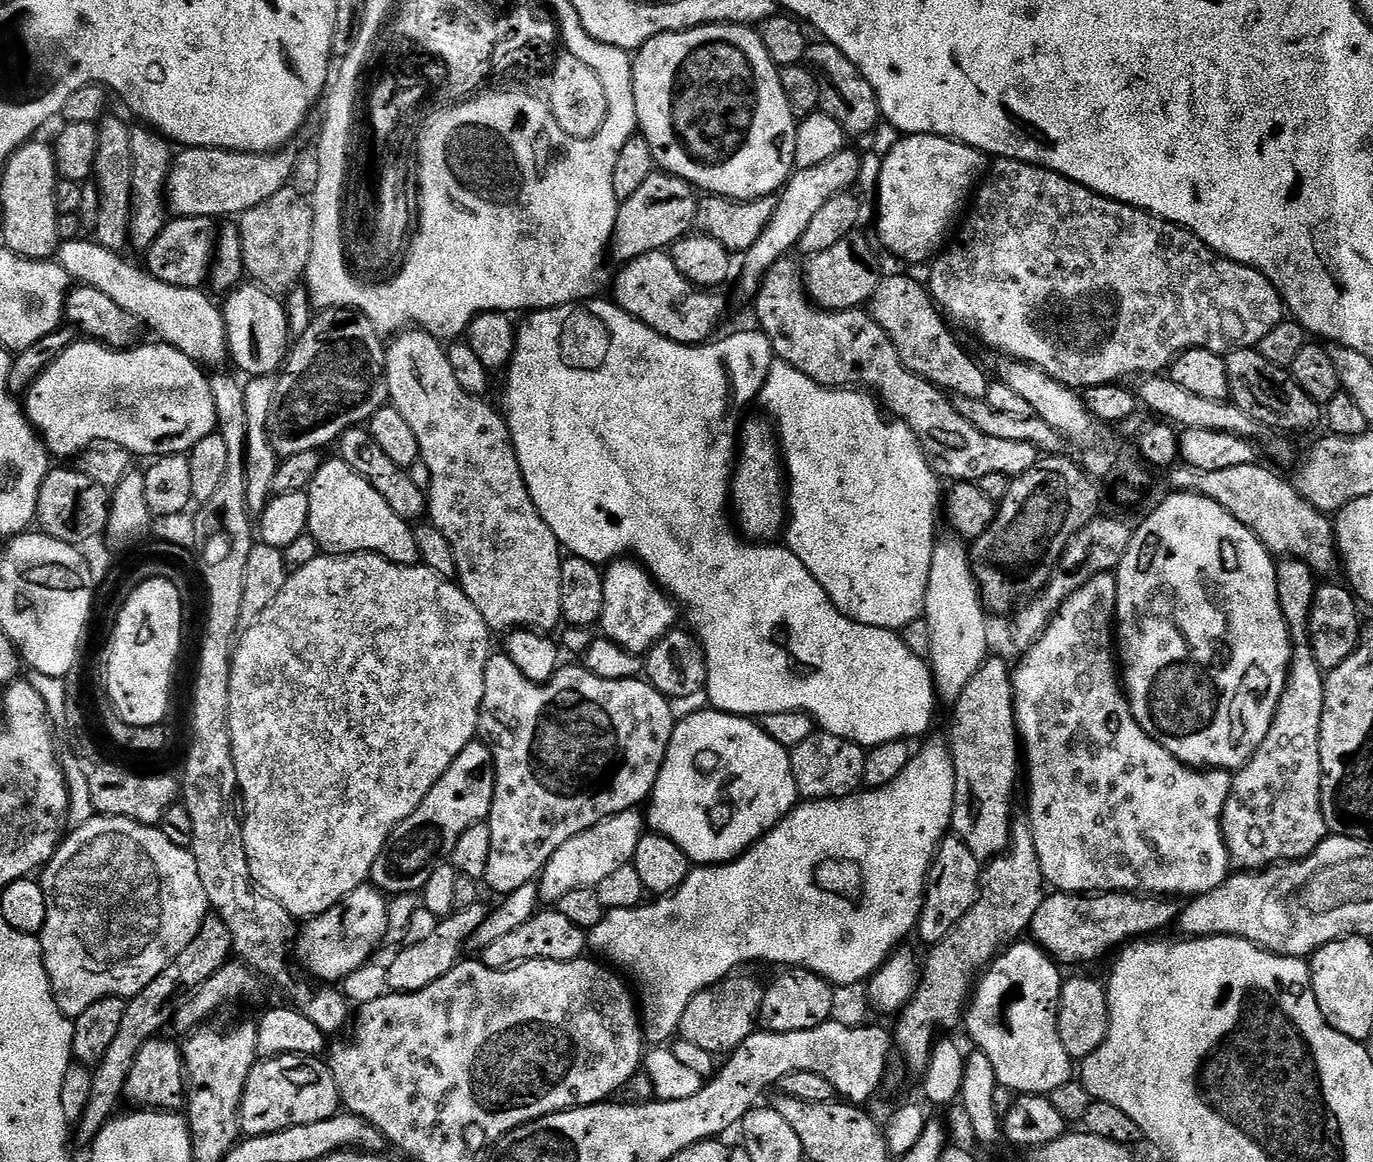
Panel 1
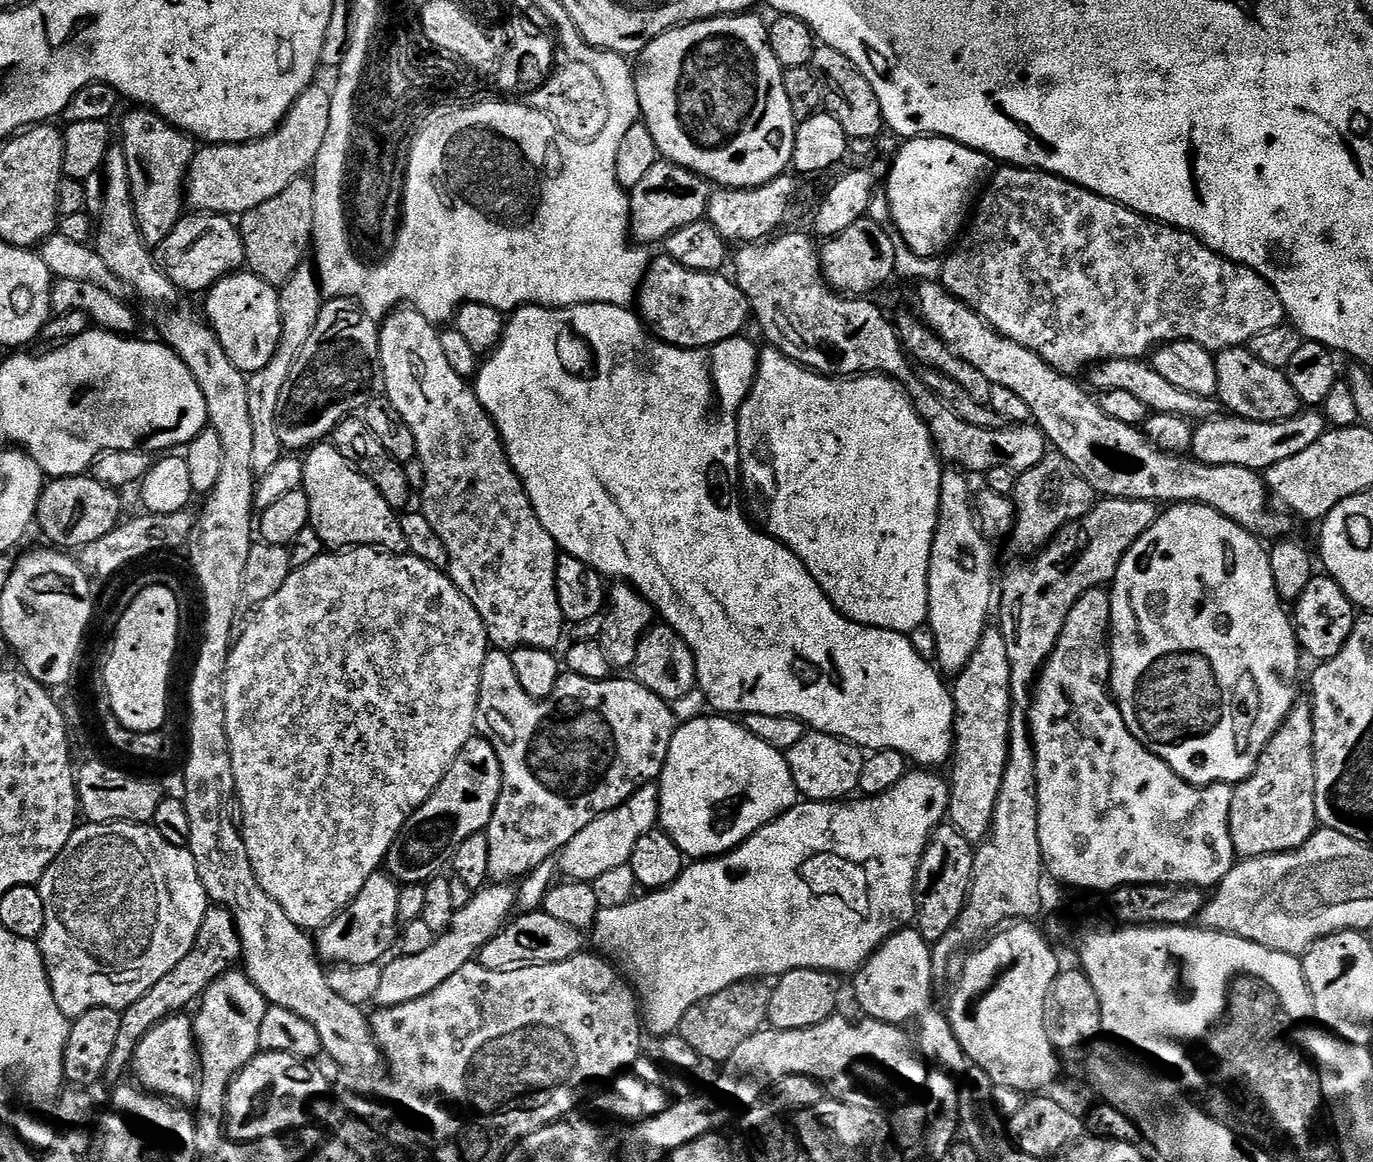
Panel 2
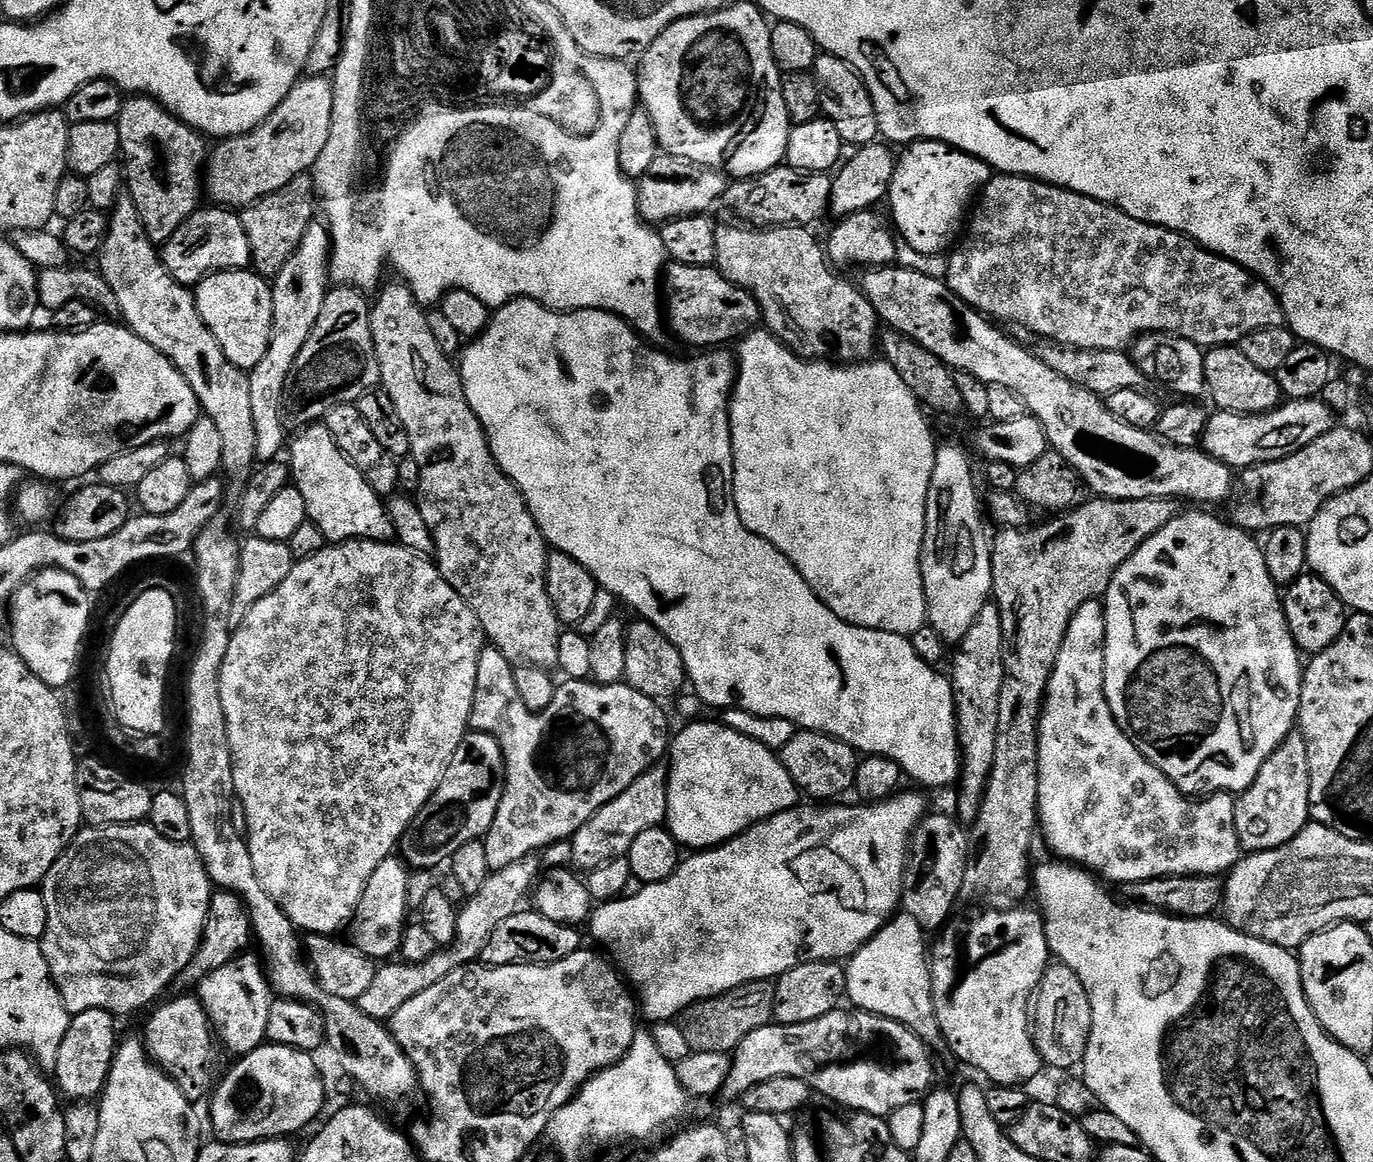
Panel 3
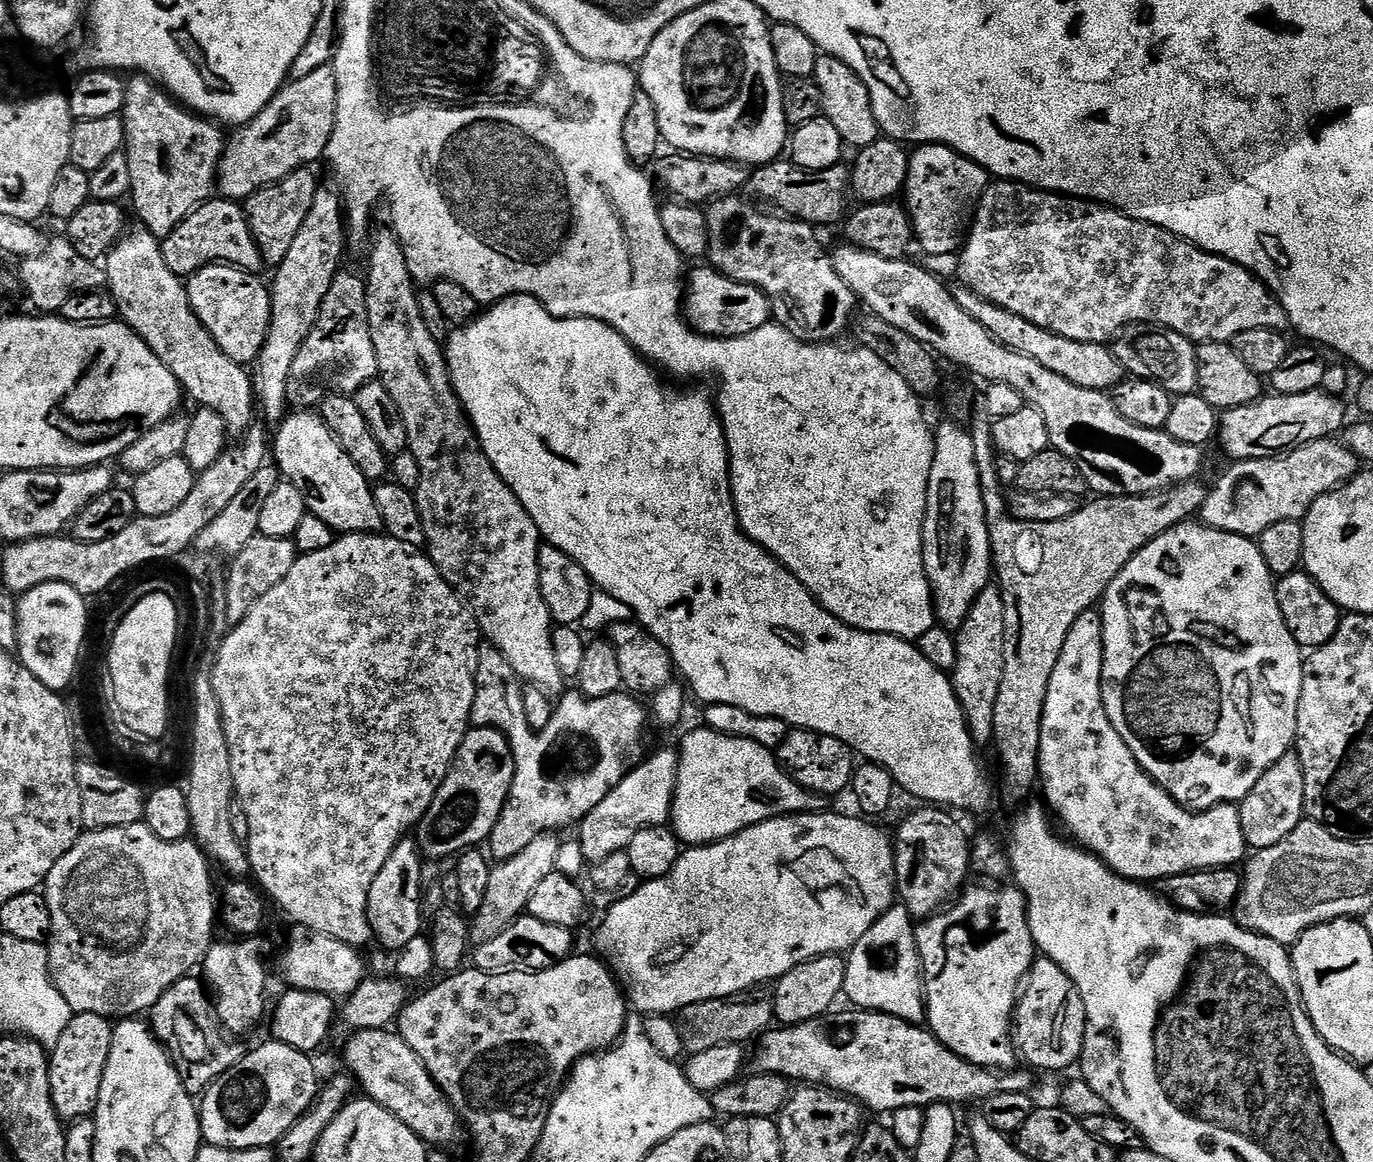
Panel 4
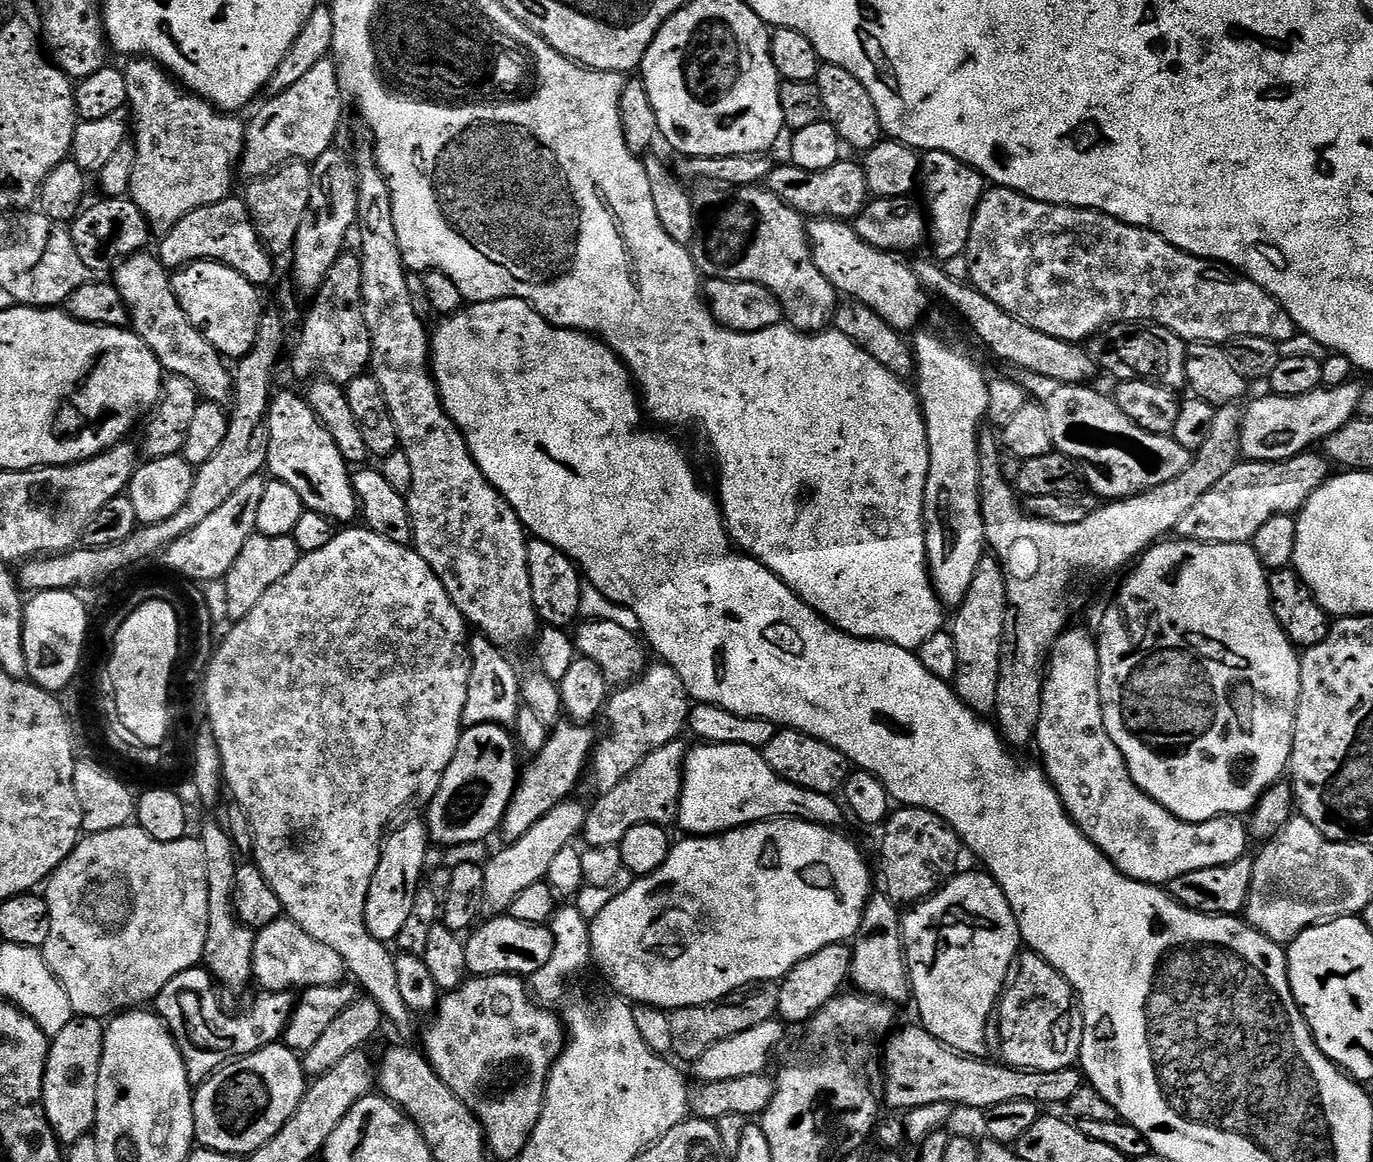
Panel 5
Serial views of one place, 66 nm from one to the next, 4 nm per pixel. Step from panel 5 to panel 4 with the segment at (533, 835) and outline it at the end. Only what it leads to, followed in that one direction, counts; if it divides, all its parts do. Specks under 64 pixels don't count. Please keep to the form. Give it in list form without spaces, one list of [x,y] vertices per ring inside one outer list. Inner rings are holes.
[[[556,834],[539,836],[521,850],[514,854],[514,858],[499,861],[490,874],[490,886],[486,886],[486,898],[482,898],[482,906],[471,917],[470,940],[473,945],[486,942],[494,938],[506,926],[510,926],[527,909],[530,894],[546,878],[546,874],[557,871],[555,856],[558,854],[561,837]]]

